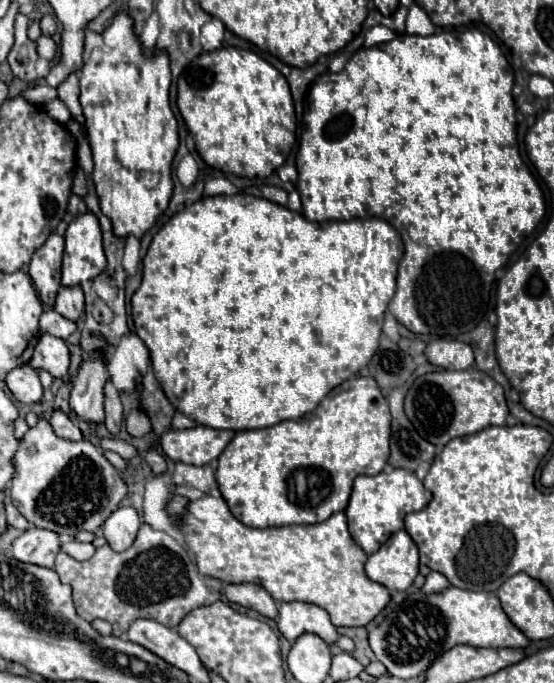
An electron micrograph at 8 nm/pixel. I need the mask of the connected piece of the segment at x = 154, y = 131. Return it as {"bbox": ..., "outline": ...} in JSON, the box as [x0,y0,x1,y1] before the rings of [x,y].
{"bbox":[80,6,178,238],"outline":[[[110,6],[110,7],[108,7],[108,8],[110,8],[110,10],[112,10],[112,18],[113,18],[113,17],[114,17],[114,20],[112,20],[112,24],[110,24],[110,26],[108,26],[108,28],[106,28],[106,30],[104,30],[104,34],[102,34],[102,38],[104,38],[104,46],[98,46],[98,48],[94,48],[94,50],[92,50],[92,52],[90,52],[90,56],[88,56],[88,60],[86,60],[86,62],[84,62],[84,66],[82,66],[82,70],[80,70],[80,104],[82,104],[82,114],[84,114],[84,126],[86,126],[86,136],[88,136],[88,142],[90,142],[90,148],[92,148],[92,160],[94,160],[94,170],[92,170],[92,180],[94,180],[94,186],[96,186],[96,194],[98,194],[98,200],[100,200],[100,208],[102,208],[102,212],[104,212],[104,214],[106,214],[106,216],[108,216],[108,218],[110,218],[110,220],[112,220],[112,228],[114,228],[114,236],[118,236],[118,238],[126,238],[126,236],[128,236],[128,234],[132,234],[132,236],[136,236],[136,238],[142,238],[142,236],[144,236],[144,234],[146,234],[146,232],[148,232],[148,230],[150,230],[150,228],[152,228],[152,226],[154,226],[154,222],[156,222],[156,218],[158,218],[158,216],[160,216],[160,214],[162,214],[162,212],[164,212],[164,210],[166,210],[166,208],[168,208],[168,202],[170,202],[170,198],[172,198],[172,190],[174,190],[174,184],[172,184],[172,160],[174,160],[174,154],[176,154],[176,148],[178,148],[178,130],[176,130],[176,128],[178,128],[178,124],[176,124],[176,118],[174,118],[174,112],[172,112],[172,108],[170,108],[170,100],[168,100],[168,88],[170,88],[170,66],[168,66],[168,56],[166,56],[166,54],[164,54],[164,52],[154,52],[154,54],[152,54],[152,56],[146,56],[146,54],[144,54],[144,52],[142,52],[142,46],[140,46],[140,44],[138,44],[138,38],[136,38],[136,35],[137,35],[137,36],[139,36],[139,35],[138,35],[138,34],[139,34],[139,32],[140,32],[140,31],[141,31],[141,29],[142,29],[142,27],[141,27],[141,26],[136,26],[136,21],[134,21],[134,23],[135,23],[135,29],[134,29],[134,30],[132,30],[132,18],[130,18],[130,16],[126,16],[126,14],[118,14],[118,16],[115,16],[115,15],[116,15],[116,14],[117,14],[117,13],[113,13],[113,6]]]}

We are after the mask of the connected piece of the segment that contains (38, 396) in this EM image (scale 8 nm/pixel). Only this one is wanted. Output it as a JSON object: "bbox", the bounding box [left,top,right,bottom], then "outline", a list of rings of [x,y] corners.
{"bbox":[4,364,44,404],"outline":[[[24,364],[24,368],[10,370],[4,382],[6,382],[8,390],[14,394],[14,398],[22,404],[34,404],[34,402],[42,400],[44,388],[38,380],[36,370],[28,368],[28,364]]]}

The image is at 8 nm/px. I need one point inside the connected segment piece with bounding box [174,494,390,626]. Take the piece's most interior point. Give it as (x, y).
(320, 564)

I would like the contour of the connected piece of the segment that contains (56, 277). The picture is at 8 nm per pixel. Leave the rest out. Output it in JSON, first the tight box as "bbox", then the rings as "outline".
{"bbox":[30,232,64,306],"outline":[[[52,232],[48,240],[32,254],[30,260],[30,278],[38,290],[38,296],[44,304],[54,306],[54,296],[62,288],[60,268],[62,268],[64,238]]]}

